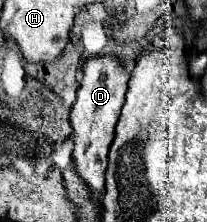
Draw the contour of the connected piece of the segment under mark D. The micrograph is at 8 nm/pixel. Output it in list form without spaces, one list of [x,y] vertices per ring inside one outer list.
[[[112,55],[86,59],[82,65],[82,83],[76,93],[76,103],[70,111],[70,123],[74,129],[74,151],[78,175],[88,183],[94,201],[100,199],[104,191],[104,171],[108,165],[108,147],[114,139],[114,125],[118,123],[120,109],[124,105],[126,83],[130,75],[126,67]]]

